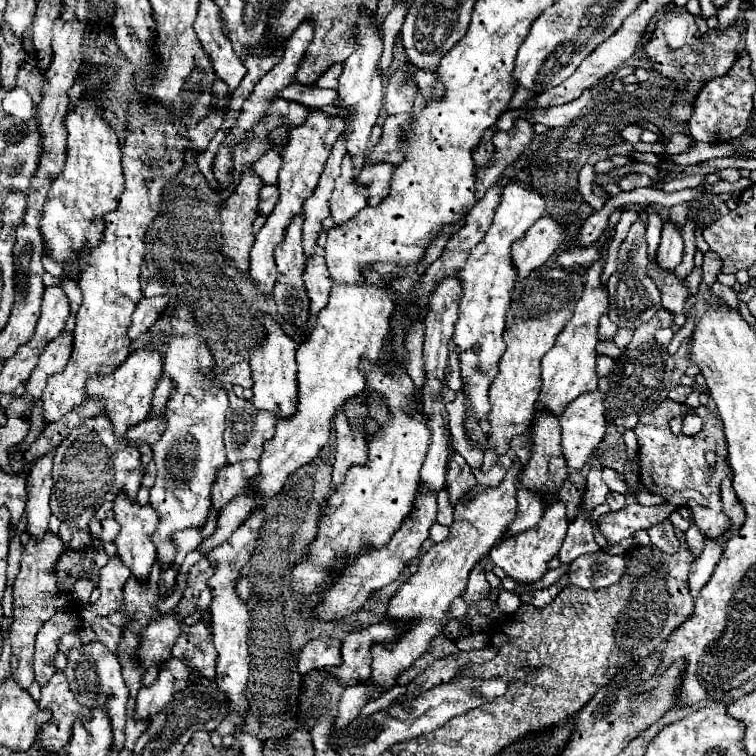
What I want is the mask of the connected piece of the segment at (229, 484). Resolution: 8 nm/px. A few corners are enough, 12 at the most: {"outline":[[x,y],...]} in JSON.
{"outline":[[244,459],[218,469],[212,507],[248,493],[258,461]]}

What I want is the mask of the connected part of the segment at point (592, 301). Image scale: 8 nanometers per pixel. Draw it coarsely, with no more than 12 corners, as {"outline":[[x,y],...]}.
{"outline":[[604,259],[586,269],[574,315],[542,361],[538,401],[560,415],[598,387]]}

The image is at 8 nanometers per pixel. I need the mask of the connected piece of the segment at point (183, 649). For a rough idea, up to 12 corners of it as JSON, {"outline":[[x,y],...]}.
{"outline":[[210,621],[180,625],[172,655],[188,653],[206,679],[216,677]]}

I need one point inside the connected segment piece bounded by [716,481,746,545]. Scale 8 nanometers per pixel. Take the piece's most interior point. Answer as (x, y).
(731, 506)

